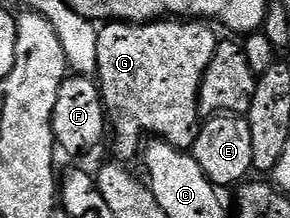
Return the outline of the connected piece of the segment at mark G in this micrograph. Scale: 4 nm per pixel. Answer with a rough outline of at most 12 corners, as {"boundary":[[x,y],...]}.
{"boundary":[[188,18],[105,22],[113,152],[192,149],[219,36]]}

